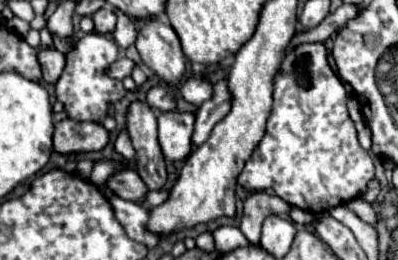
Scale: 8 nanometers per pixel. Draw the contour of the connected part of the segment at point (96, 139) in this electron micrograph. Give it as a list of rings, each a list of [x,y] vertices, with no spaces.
[[[66,118],[56,122],[54,150],[60,154],[102,150],[110,140],[110,132],[100,122],[78,122]]]

